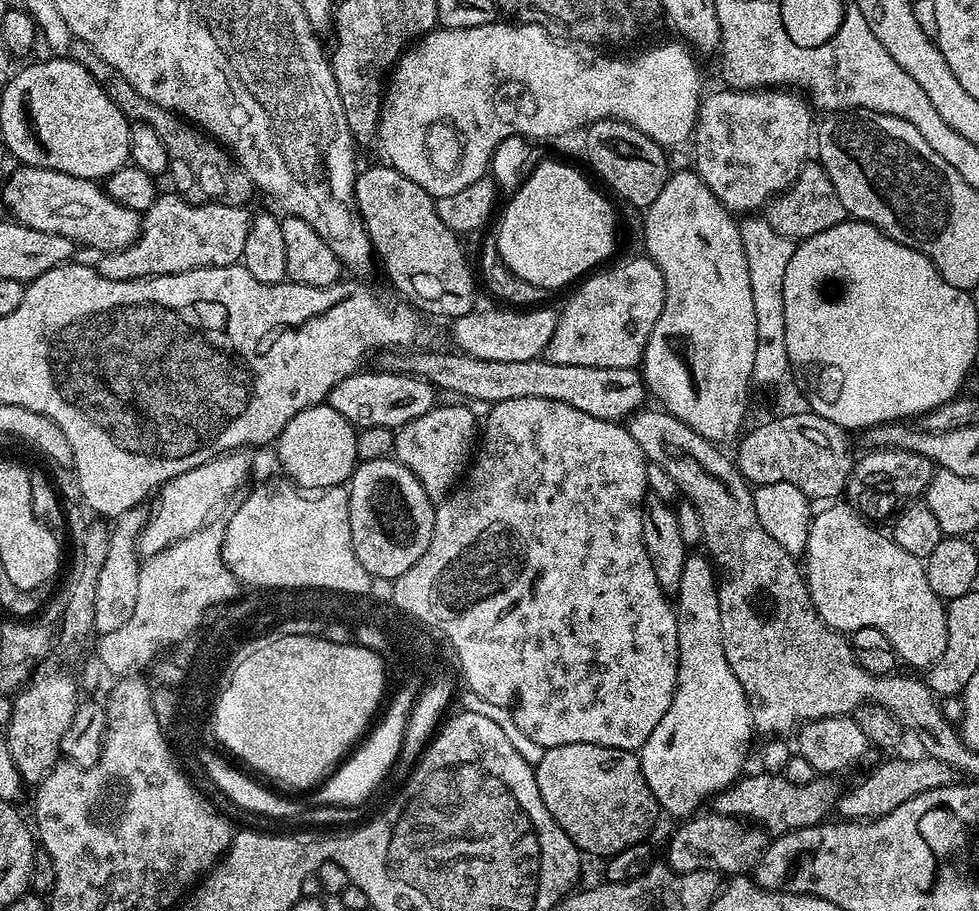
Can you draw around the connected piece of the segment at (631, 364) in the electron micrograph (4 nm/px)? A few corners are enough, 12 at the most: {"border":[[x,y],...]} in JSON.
{"border":[[639,255],[559,313],[550,362],[636,368],[664,309]]}

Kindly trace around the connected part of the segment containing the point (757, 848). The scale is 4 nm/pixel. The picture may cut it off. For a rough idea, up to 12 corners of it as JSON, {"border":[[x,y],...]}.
{"border":[[704,810],[668,840],[673,872],[755,869],[763,827]]}

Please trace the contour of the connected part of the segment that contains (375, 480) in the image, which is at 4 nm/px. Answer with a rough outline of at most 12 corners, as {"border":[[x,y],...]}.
{"border":[[395,458],[359,461],[350,538],[377,581],[426,554],[436,504]]}

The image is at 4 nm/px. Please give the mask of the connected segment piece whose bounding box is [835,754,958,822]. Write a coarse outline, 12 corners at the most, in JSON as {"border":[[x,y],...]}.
{"border":[[933,756],[884,760],[835,811],[848,822],[877,820],[957,783],[958,772]]}

